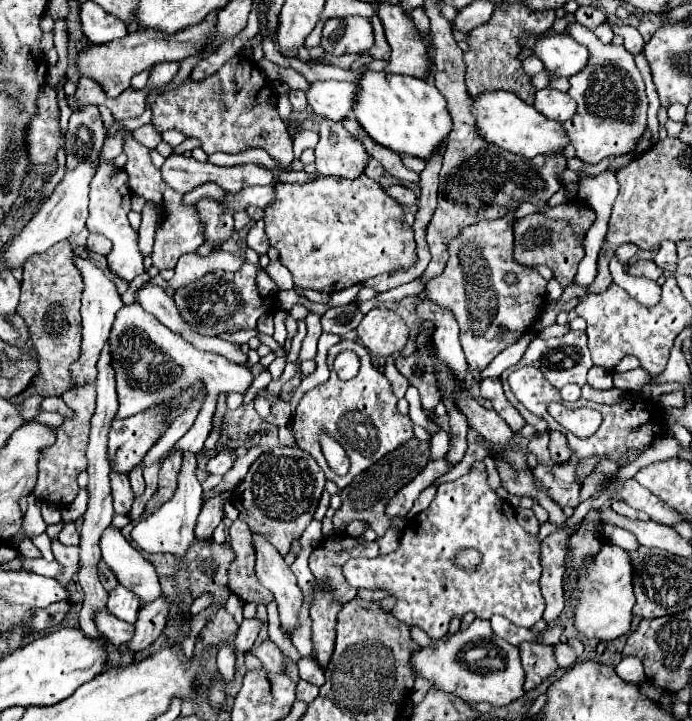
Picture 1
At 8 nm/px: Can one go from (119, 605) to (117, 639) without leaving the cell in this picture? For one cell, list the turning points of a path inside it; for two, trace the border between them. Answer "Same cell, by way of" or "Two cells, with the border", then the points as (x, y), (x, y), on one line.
Two cells, with the border (106, 609), (111, 614), (113, 614), (113, 616), (116, 616), (117, 618), (124, 620), (125, 622), (135, 625)

